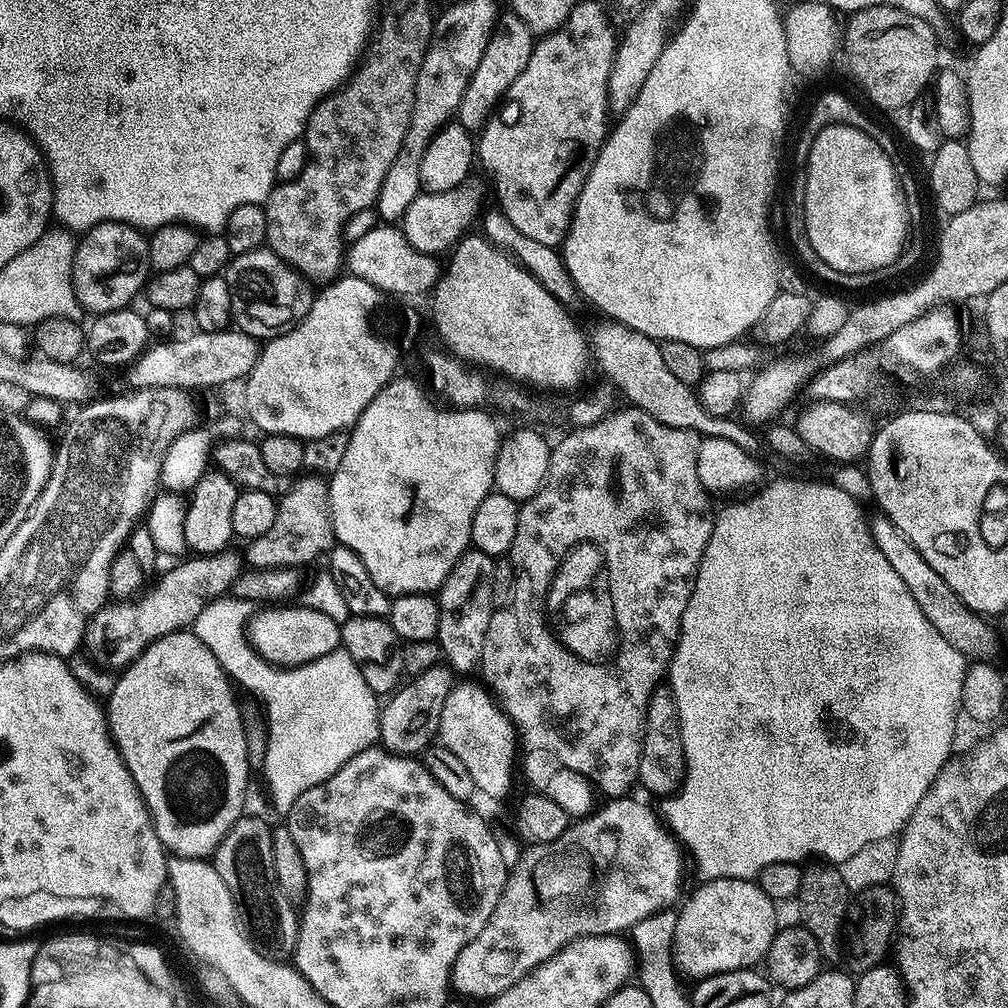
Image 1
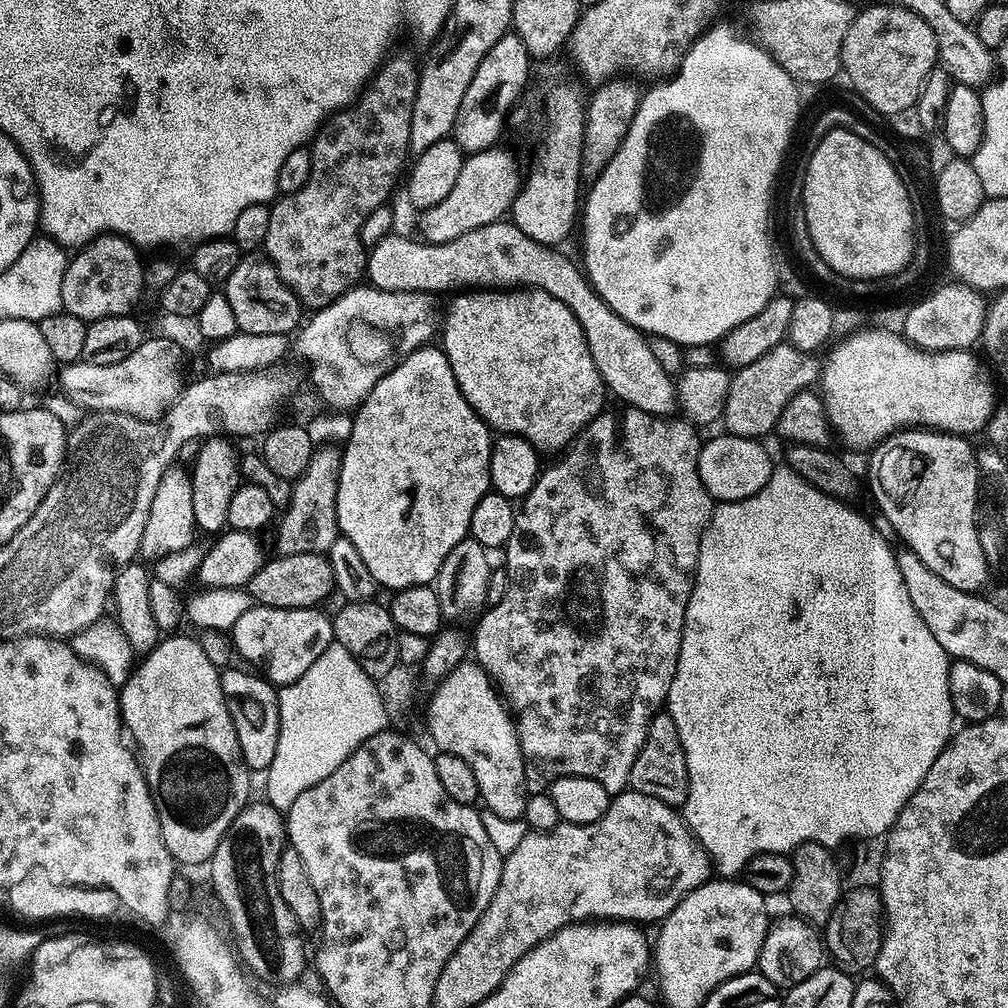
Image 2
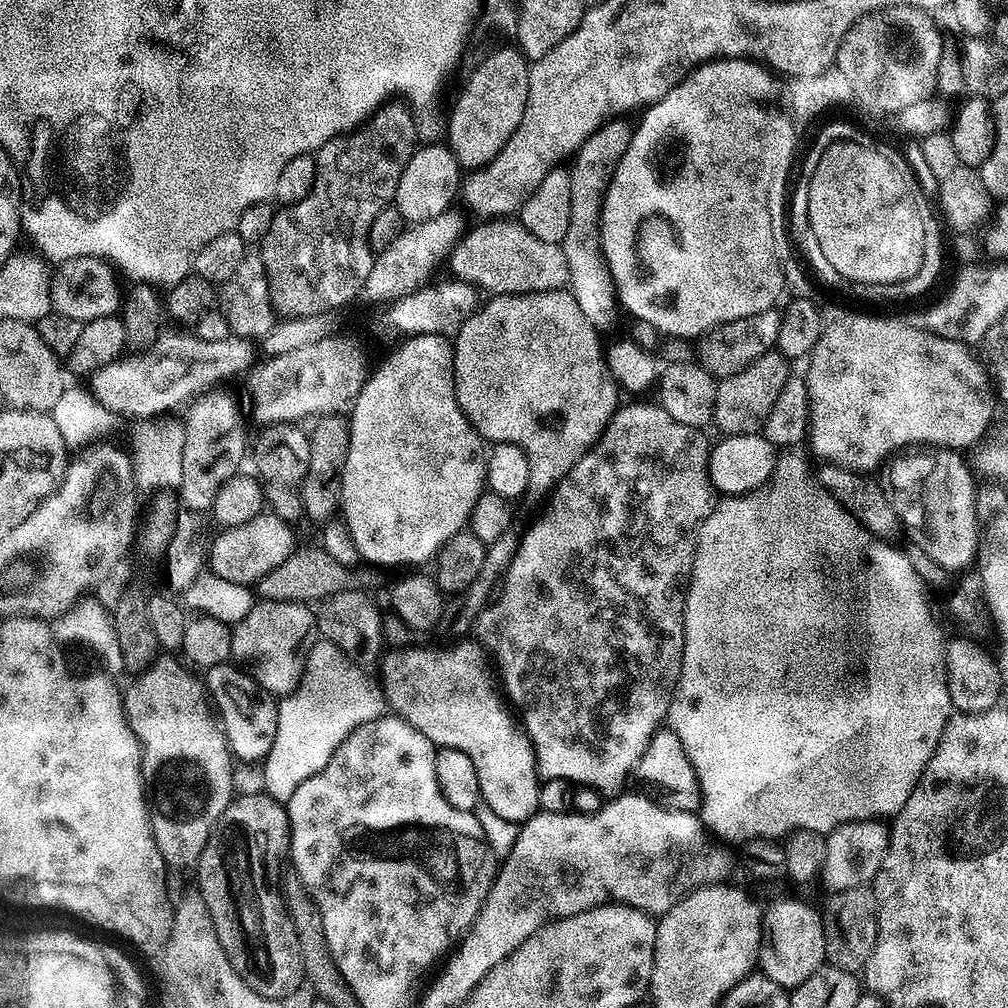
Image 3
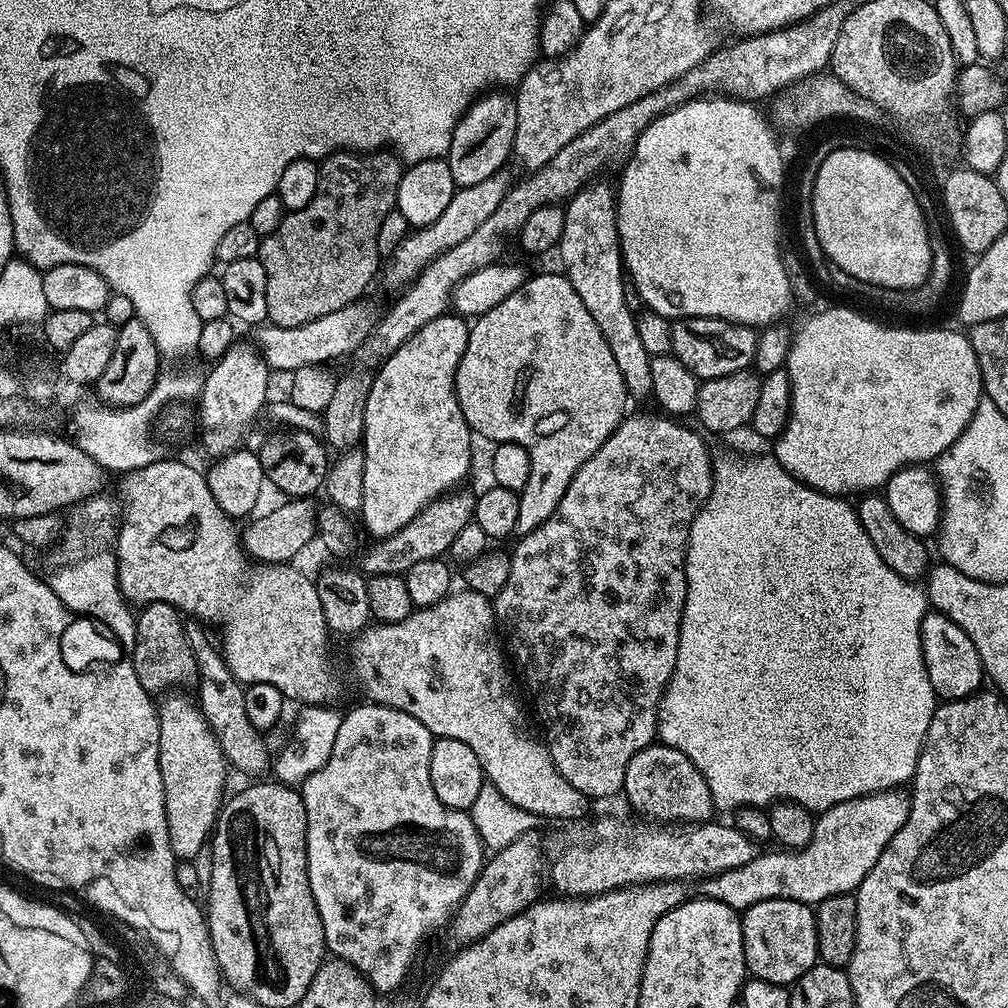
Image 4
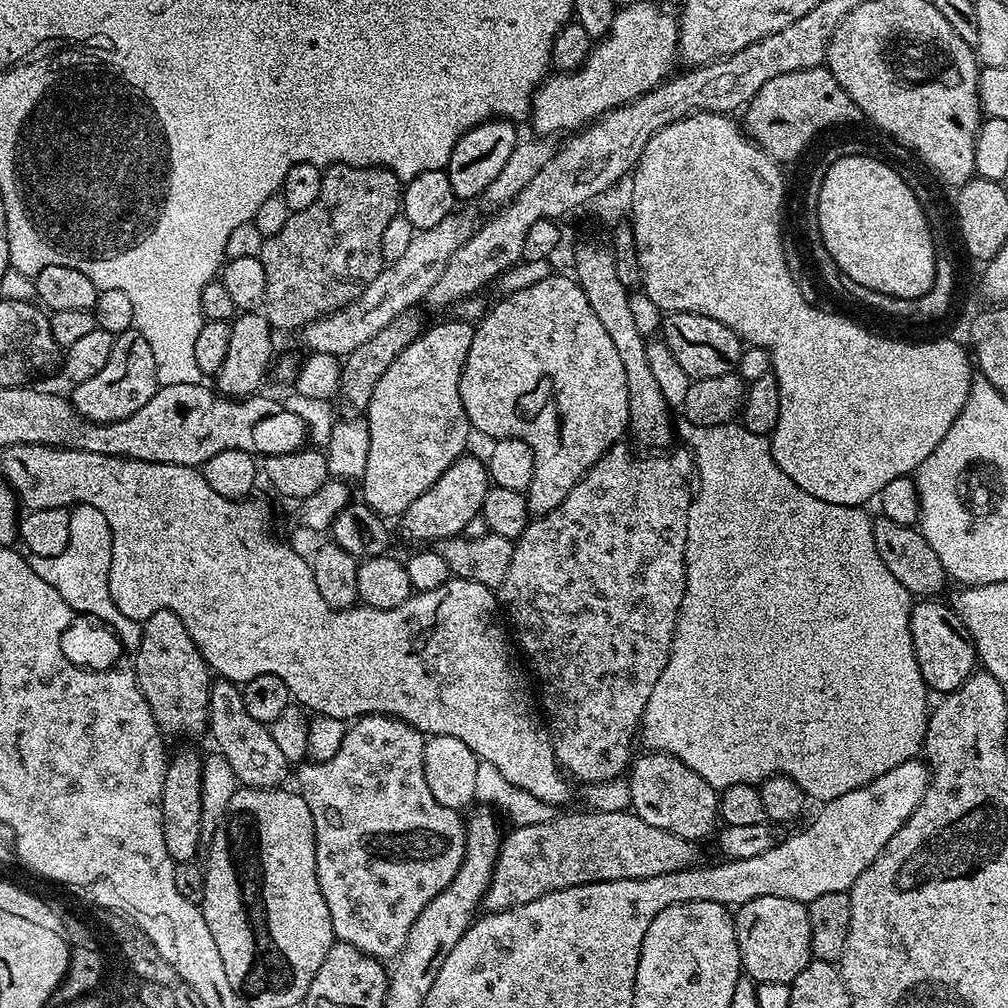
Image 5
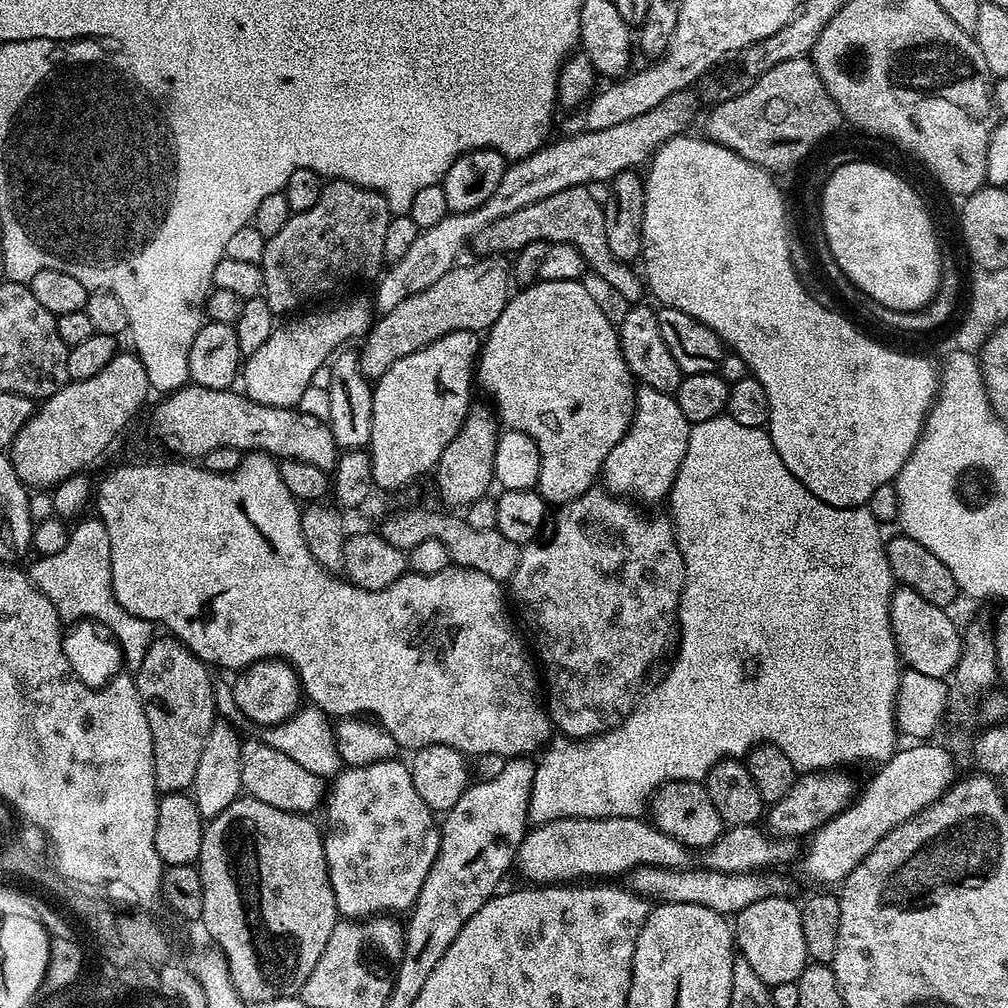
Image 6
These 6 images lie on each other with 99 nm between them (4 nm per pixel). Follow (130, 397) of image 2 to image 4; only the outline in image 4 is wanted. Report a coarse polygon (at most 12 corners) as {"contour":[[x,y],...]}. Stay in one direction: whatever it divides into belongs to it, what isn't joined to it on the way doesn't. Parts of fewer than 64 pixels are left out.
{"contour":[[343,308],[302,326],[257,327],[258,355],[293,374],[364,340],[368,316]]}

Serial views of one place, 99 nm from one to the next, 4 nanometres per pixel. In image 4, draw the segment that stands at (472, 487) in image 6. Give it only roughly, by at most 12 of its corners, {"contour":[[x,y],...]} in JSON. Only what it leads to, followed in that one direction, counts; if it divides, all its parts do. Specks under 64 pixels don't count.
{"contour":[[475,495],[432,501],[359,553],[368,576],[441,559],[473,523]]}

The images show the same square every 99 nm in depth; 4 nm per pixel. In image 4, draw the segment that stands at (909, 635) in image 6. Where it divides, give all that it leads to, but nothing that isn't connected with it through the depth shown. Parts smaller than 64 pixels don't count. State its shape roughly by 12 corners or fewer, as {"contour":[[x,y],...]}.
{"contour":[[932,610],[920,637],[941,701],[971,696],[984,667],[962,626]]}

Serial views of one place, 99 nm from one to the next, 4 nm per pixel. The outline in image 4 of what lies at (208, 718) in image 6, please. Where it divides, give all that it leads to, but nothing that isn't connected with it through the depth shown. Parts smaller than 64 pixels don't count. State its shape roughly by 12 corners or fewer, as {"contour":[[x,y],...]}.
{"contour":[[159,600],[136,616],[138,682],[163,693],[197,675],[180,609]]}

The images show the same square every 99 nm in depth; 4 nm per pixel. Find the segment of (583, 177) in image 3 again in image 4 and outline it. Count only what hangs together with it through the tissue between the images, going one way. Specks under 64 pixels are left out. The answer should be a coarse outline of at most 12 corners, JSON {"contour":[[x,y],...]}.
{"contour":[[613,185],[563,205],[563,275],[633,397],[652,390],[626,310]]}

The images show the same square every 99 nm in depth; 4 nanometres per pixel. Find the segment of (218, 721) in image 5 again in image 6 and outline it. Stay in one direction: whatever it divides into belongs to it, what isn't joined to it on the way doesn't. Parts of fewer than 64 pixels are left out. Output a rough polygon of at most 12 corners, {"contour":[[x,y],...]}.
{"contour":[[258,738],[245,739],[242,790],[312,814],[327,781]]}

